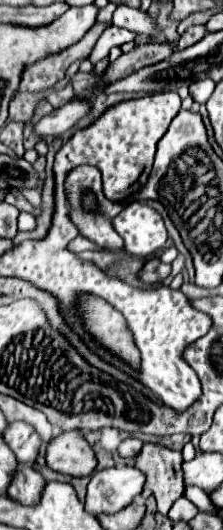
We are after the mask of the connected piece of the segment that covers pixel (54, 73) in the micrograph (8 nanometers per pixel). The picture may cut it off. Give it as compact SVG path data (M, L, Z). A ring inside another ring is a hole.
M98 22L98 26L90 28L84 38L56 52L56 54L50 54L42 60L36 60L34 64L28 64L22 74L20 74L20 86L18 86L18 92L42 92L46 88L52 88L54 84L58 84L64 74L66 74L66 68L76 60L84 60L88 57L92 48L96 44L96 40L100 38L100 34L110 26L110 22Z

